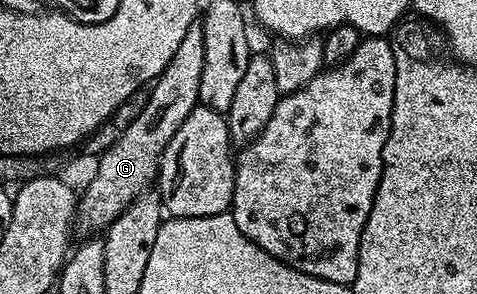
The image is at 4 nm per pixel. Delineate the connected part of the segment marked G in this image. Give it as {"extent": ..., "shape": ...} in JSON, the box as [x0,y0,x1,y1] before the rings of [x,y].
{"extent":[77,23,205,230],"shape":[[[196,23],[185,31],[185,35],[181,38],[181,44],[177,46],[177,52],[173,54],[173,59],[169,59],[165,71],[161,71],[161,75],[156,77],[150,86],[148,102],[145,103],[145,107],[142,108],[137,119],[134,119],[133,123],[121,132],[121,137],[112,146],[98,154],[99,170],[94,175],[89,187],[85,187],[81,192],[77,201],[78,228],[80,225],[83,229],[106,230],[107,226],[113,224],[117,219],[117,215],[121,215],[121,211],[150,186],[147,184],[150,181],[152,184],[156,180],[159,171],[159,157],[163,153],[163,148],[167,146],[169,139],[173,139],[177,127],[181,127],[181,123],[195,110],[196,105],[200,104],[201,71],[204,67],[205,35],[202,24]]]}

